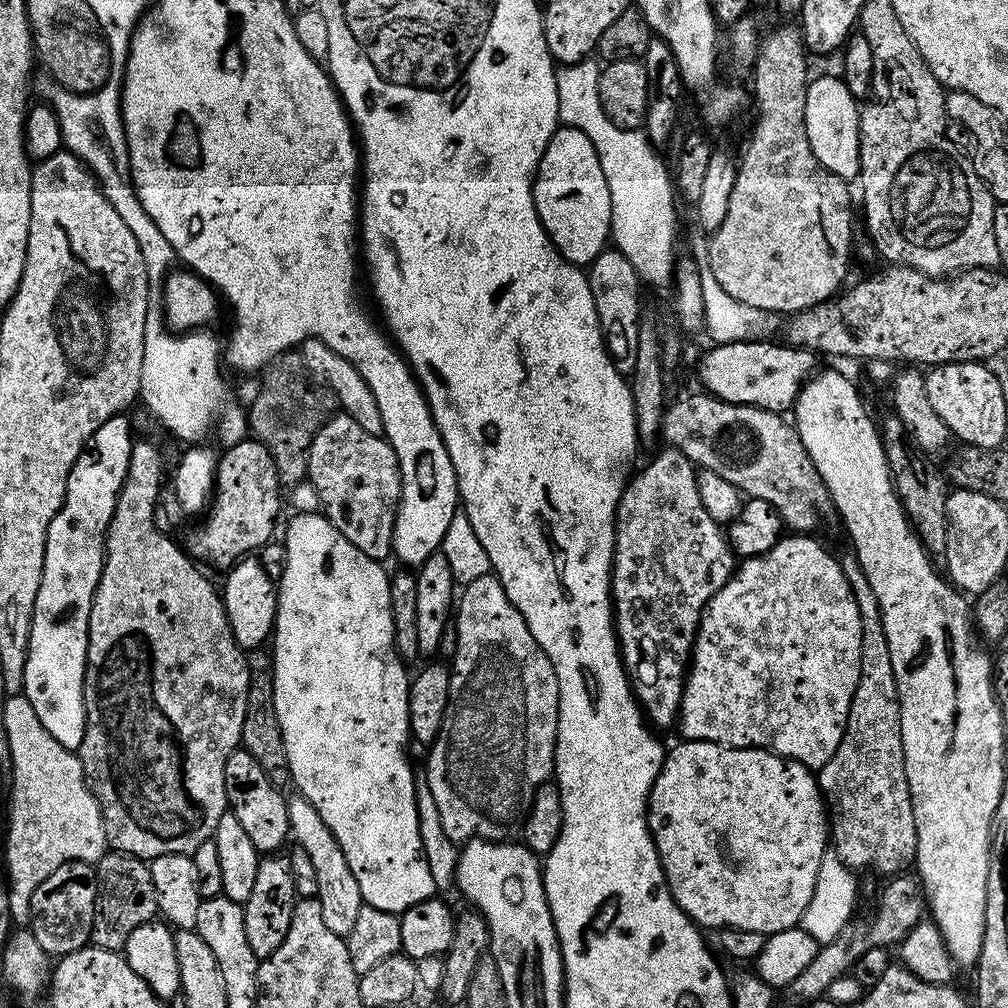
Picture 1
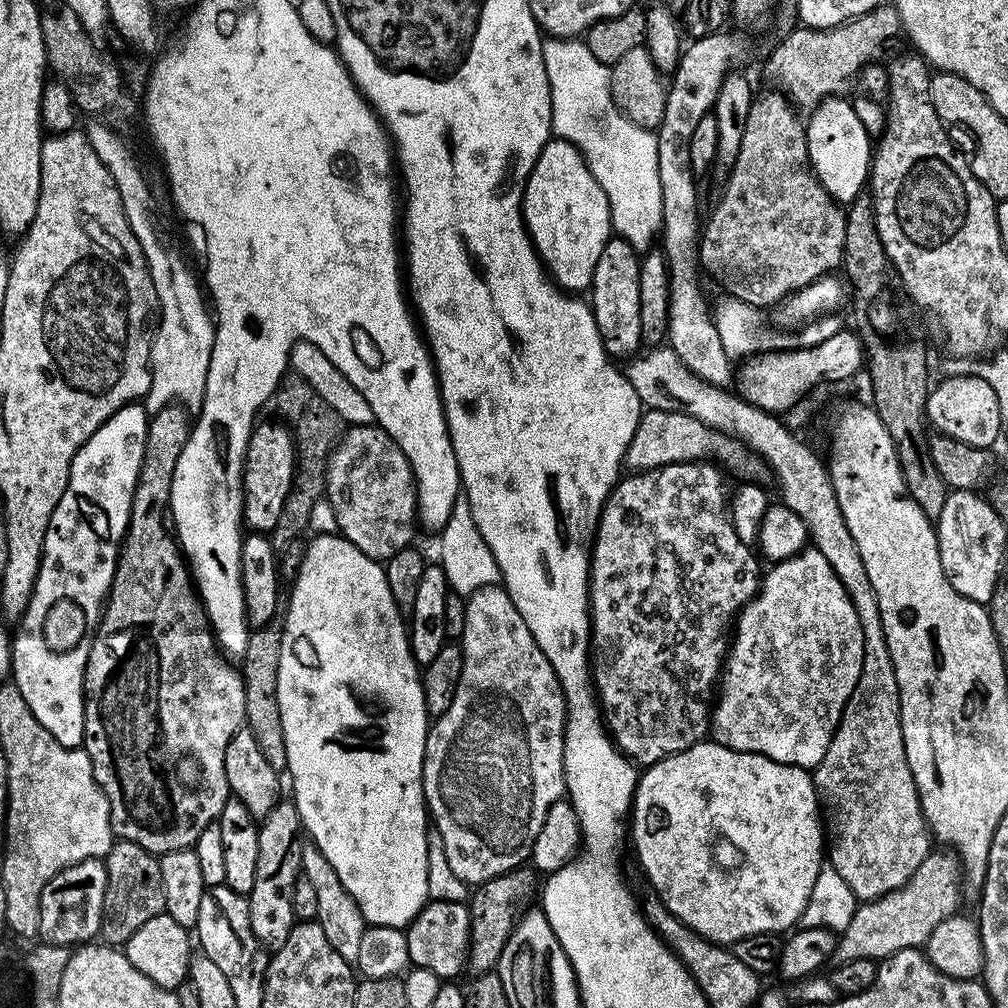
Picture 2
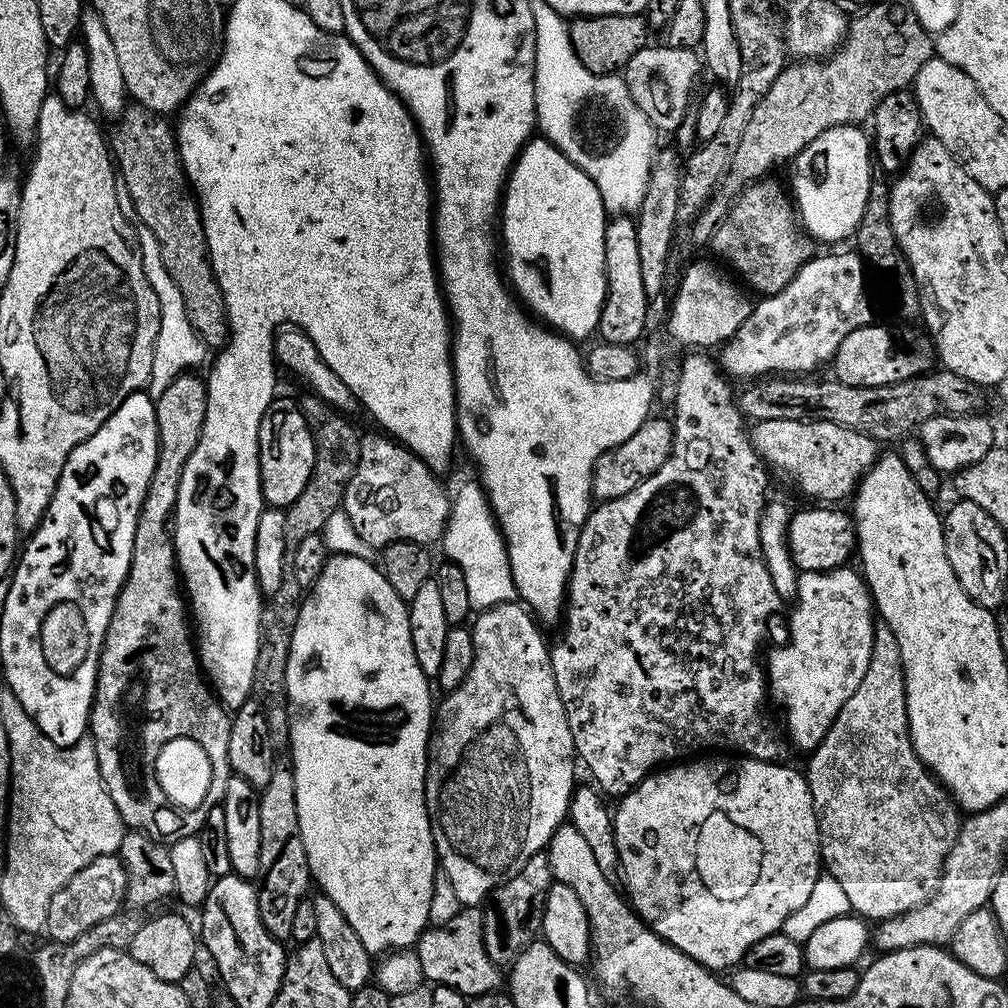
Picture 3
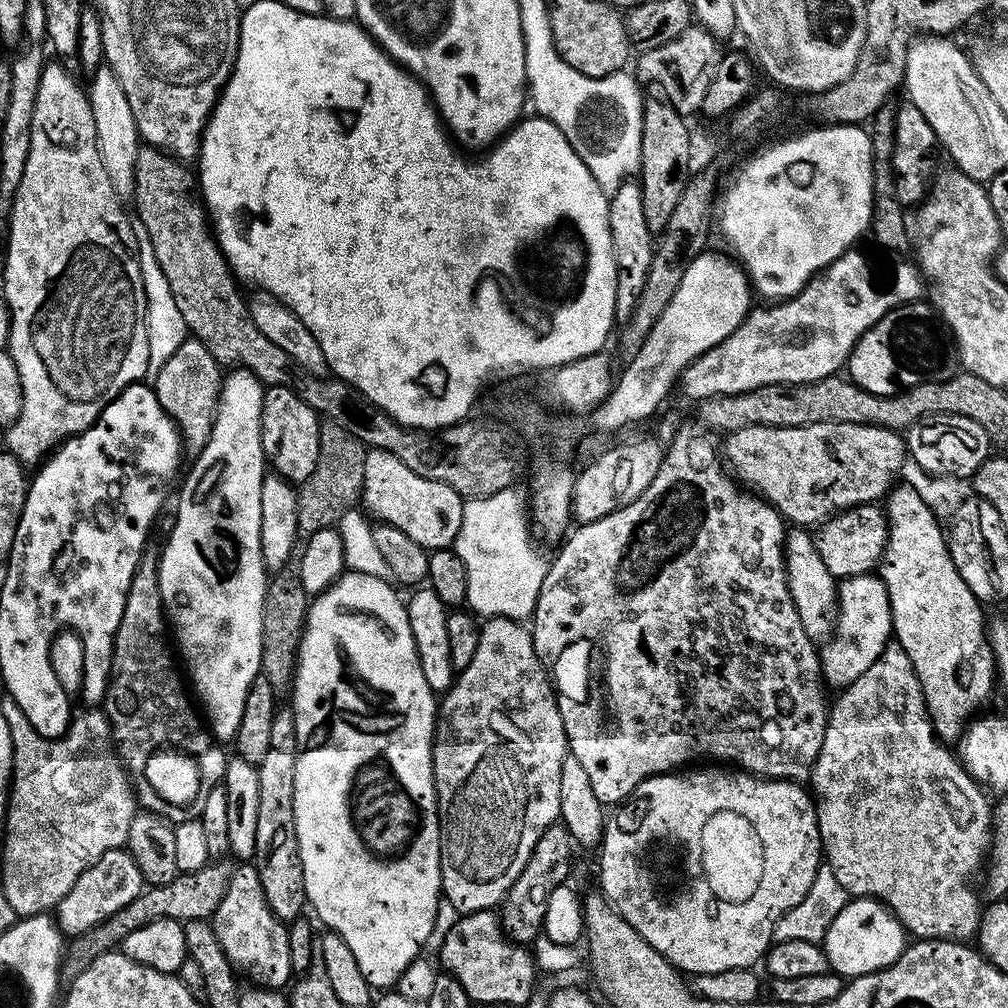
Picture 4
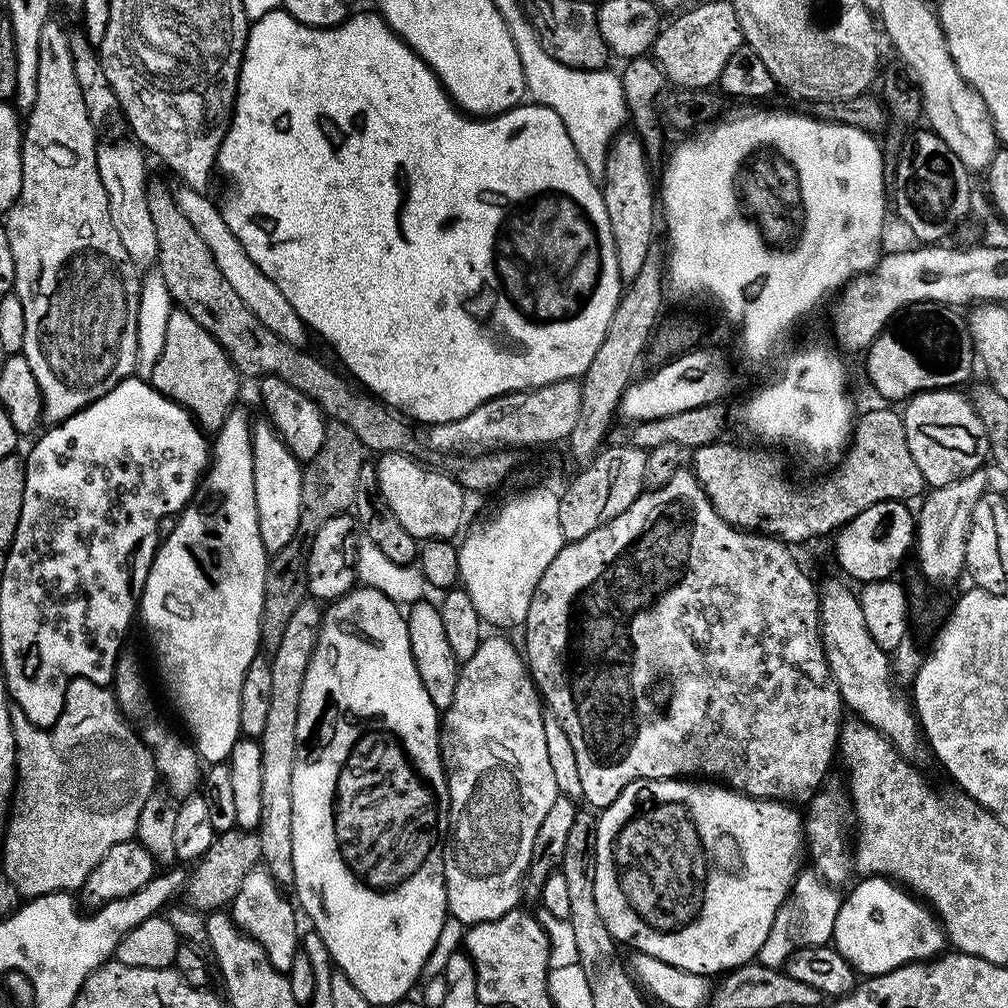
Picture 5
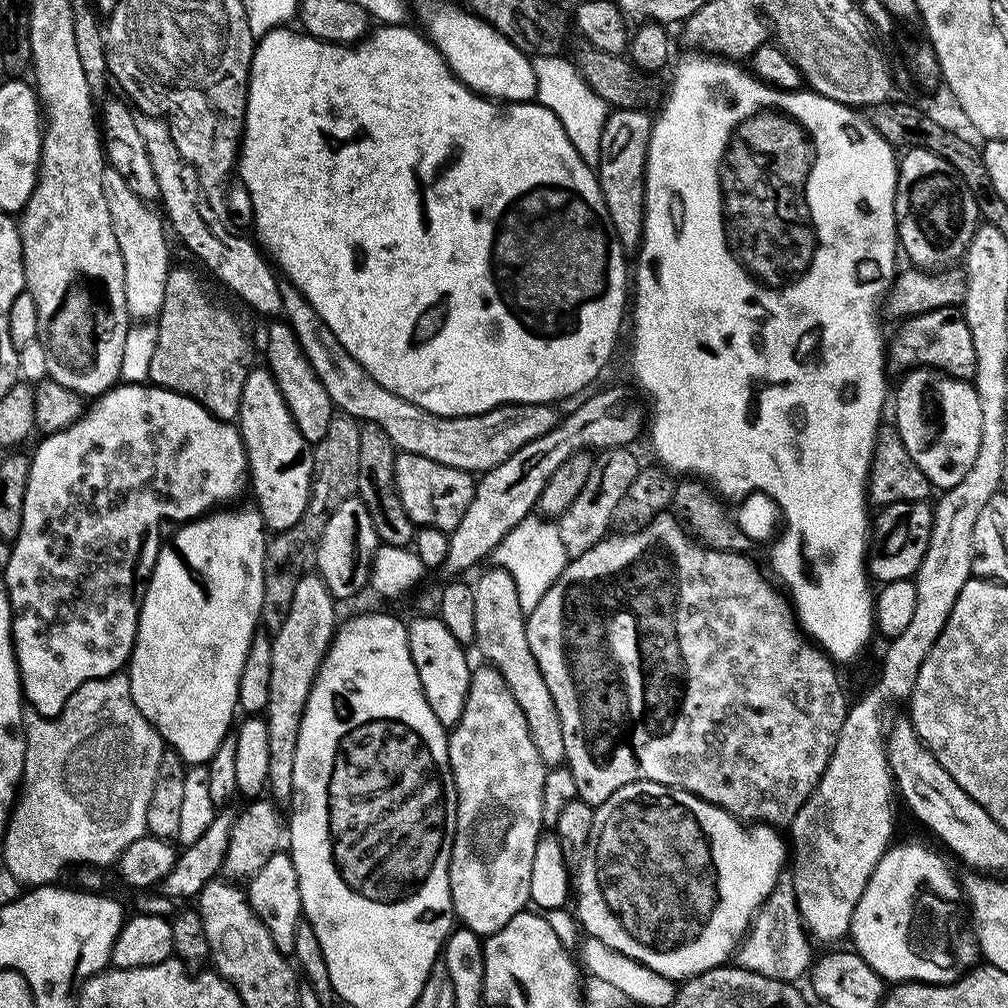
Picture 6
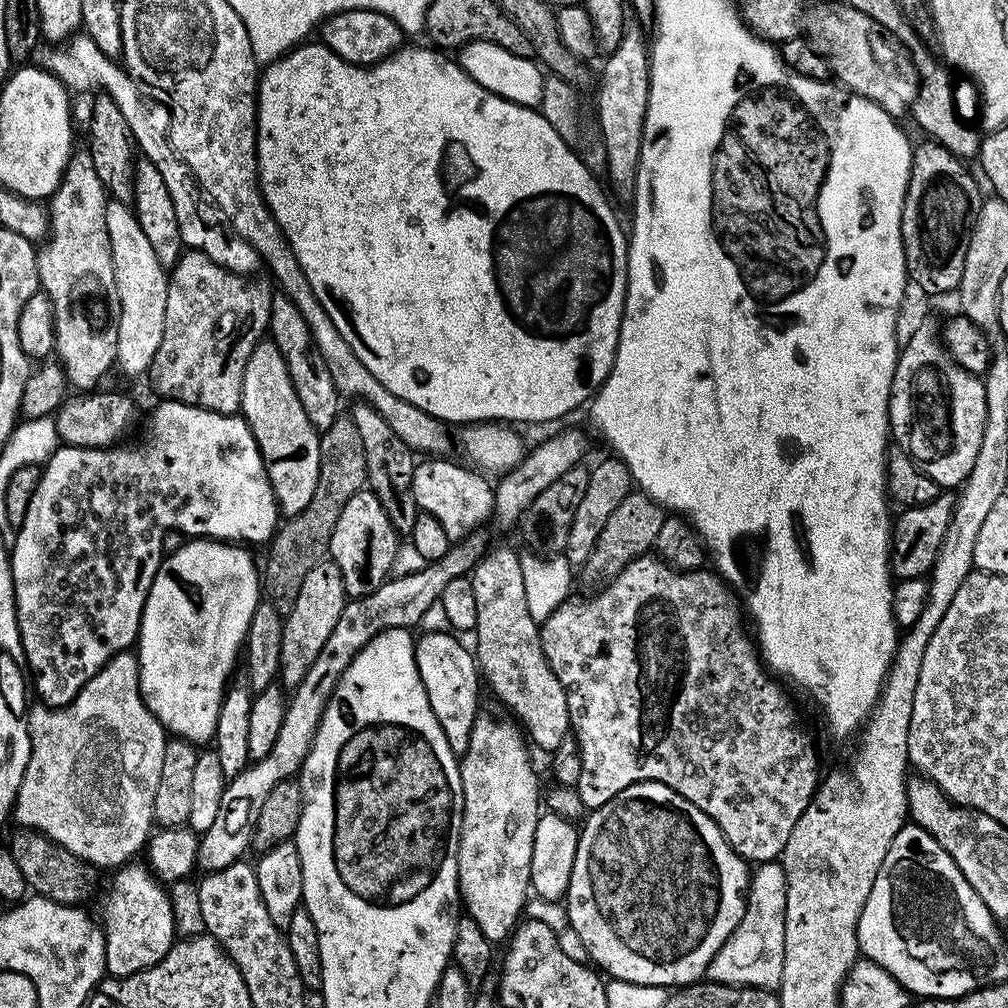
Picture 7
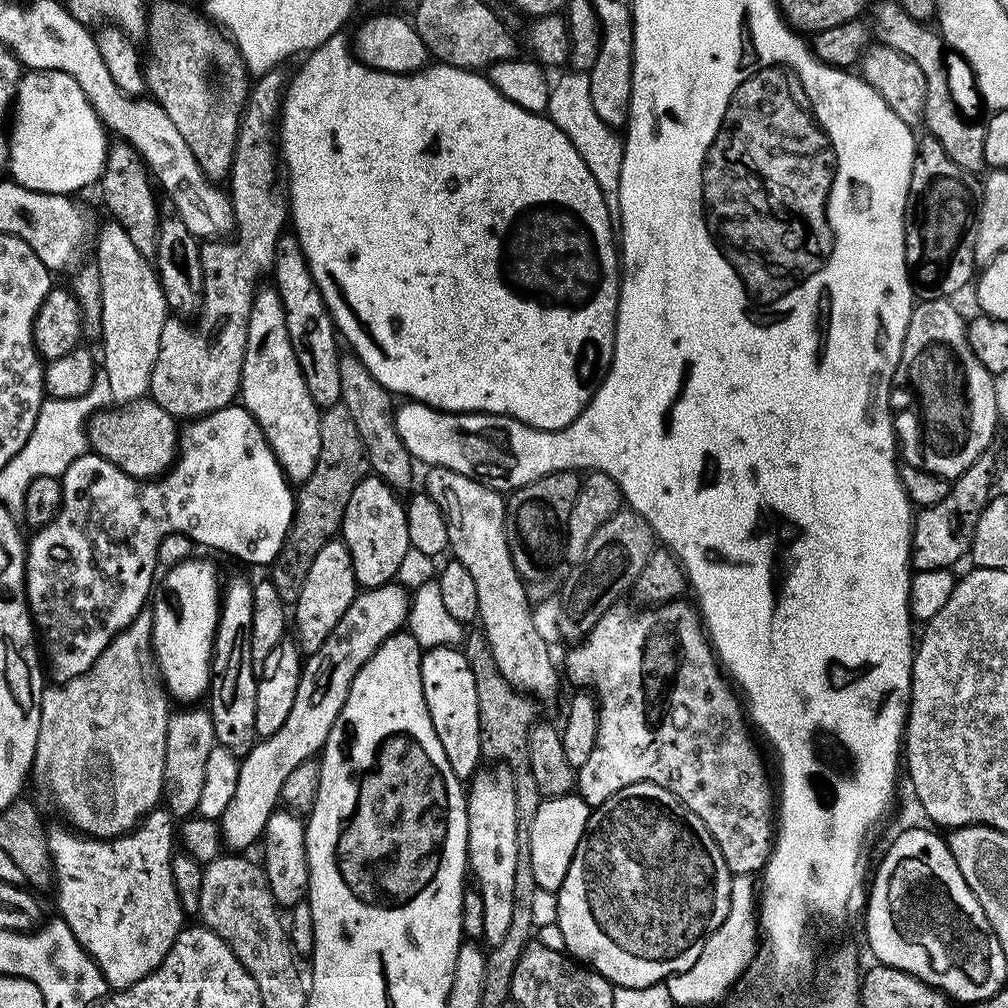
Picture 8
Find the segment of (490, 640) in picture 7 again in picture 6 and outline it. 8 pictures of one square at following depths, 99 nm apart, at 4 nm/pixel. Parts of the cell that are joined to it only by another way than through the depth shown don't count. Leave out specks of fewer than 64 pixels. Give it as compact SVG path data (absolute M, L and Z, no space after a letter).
M511 578L503 579L486 581L484 596L482 592L474 598L474 644L475 647L480 647L481 654L488 659L485 661L496 668L498 674L502 674L506 686L510 686L510 694L514 694L514 702L522 706L530 738L538 750L538 758L542 758L545 769L558 768L565 763L566 754L558 706L554 706L554 698L550 698L546 678L542 678L542 670L538 670L538 662L534 662L534 654L530 654L530 642L526 642L524 625L526 615L518 598L518 587Z

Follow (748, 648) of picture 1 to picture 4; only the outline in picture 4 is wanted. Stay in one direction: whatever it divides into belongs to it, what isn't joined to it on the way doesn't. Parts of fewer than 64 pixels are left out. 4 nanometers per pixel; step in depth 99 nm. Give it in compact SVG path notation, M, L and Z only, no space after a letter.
M865 574L841 579L836 593L834 635L823 645L825 648L819 649L820 667L824 673L825 685L832 687L833 684L836 690L843 690L854 682L854 678L862 678L862 674L874 663L874 658L882 654L882 650L893 639L893 636L890 594L879 575Z

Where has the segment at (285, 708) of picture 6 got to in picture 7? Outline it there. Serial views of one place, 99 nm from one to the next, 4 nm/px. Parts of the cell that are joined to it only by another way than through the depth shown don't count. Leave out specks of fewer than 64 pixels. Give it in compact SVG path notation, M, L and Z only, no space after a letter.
M330 558L319 560L310 569L310 574L306 574L298 599L294 602L294 610L290 610L284 616L282 658L278 680L285 689L295 690L302 682L302 678L306 678L306 673L310 671L310 666L314 666L322 645L330 639L330 634L342 615L345 603L342 570L338 570L338 566Z

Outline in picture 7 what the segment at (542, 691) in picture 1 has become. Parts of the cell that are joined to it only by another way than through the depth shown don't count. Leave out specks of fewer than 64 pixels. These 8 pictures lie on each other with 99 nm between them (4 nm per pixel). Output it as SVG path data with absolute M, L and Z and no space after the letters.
M477 715L470 730L470 742L458 760L464 795L458 846L459 899L463 911L464 908L468 911L465 912L467 919L478 922L486 938L504 942L511 937L516 925L521 923L525 903L530 896L530 858L534 854L534 830L542 815L542 787L536 781L536 772L528 757L529 745L521 729L511 719L499 720L496 716L484 715Z

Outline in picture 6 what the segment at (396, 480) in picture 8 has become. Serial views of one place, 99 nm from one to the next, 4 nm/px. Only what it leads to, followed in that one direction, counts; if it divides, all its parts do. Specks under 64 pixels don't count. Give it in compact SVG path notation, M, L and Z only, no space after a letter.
M361 423L358 434L358 486L356 496L370 510L370 518L374 518L374 530L381 544L409 547L416 536L417 525L406 514L406 506L402 506L402 498L398 498L398 490L394 482L394 462L398 450L394 442L382 430L382 426Z

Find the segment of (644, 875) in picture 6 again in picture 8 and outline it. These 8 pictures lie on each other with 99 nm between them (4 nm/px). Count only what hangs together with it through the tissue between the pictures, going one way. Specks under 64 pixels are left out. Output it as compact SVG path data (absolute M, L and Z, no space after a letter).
M635 784L618 790L606 802L595 805L592 816L584 831L582 842L578 842L578 850L574 850L574 858L570 862L570 870L566 870L566 878L562 882L560 891L555 893L557 898L556 924L561 927L565 939L566 952L569 957L575 958L581 965L591 966L600 975L618 988L641 988L651 984L662 984L669 976L678 974L682 970L690 970L694 962L702 954L706 942L726 922L726 914L730 914L730 886L732 885L732 871L726 866L722 858L722 850L718 850L718 842L706 830L702 818L694 814L674 794L670 794L657 784Z

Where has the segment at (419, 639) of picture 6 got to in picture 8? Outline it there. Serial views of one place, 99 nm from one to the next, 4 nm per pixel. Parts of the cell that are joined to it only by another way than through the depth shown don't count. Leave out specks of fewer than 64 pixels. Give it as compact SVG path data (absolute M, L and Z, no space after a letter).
M438 647L427 649L420 657L422 670L422 694L426 698L426 710L430 714L430 722L434 722L434 730L438 734L438 742L442 742L442 750L446 750L446 762L450 762L450 770L462 782L471 781L482 764L480 754L480 727L478 726L478 694L474 691L474 674L470 670L470 662L464 657L459 647Z

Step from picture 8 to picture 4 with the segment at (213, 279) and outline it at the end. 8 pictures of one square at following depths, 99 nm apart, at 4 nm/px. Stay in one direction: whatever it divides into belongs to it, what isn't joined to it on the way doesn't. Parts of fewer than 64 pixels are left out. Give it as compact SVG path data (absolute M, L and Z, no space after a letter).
M189 338L174 350L174 355L162 366L162 370L154 373L154 391L162 410L176 423L180 432L180 443L185 457L195 458L210 442L210 430L216 421L216 407L220 401L222 383L222 366L202 346L202 342Z

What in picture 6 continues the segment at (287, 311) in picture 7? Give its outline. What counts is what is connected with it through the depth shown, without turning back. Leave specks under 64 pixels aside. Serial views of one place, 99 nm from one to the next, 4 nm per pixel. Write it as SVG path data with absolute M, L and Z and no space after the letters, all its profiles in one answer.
M286 322L269 324L272 325L268 328L268 341L264 344L263 363L274 382L278 382L282 398L286 398L286 406L290 410L290 418L294 418L294 426L298 426L298 434L302 434L302 438L306 438L309 444L315 446L330 427L334 415L332 399L330 394L326 394L326 386L318 382L318 374L314 374L292 327Z

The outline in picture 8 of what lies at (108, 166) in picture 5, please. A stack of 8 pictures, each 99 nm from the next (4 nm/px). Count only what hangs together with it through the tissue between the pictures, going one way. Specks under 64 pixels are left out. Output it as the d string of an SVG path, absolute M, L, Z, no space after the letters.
M114 222L94 240L94 263L102 286L102 318L99 339L104 340L102 371L110 378L110 394L117 405L149 395L150 374L158 358L162 326L169 319L168 303L153 265L138 252L126 230Z

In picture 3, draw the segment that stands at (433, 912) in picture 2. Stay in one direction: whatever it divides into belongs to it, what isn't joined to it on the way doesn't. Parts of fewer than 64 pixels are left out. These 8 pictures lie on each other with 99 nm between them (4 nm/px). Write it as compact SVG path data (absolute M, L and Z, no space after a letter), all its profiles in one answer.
M461 907L460 912L446 923L425 928L416 940L414 951L420 963L421 974L425 981L433 985L453 988L466 998L495 992L501 987L501 969L488 956L484 945L484 914L479 907Z

